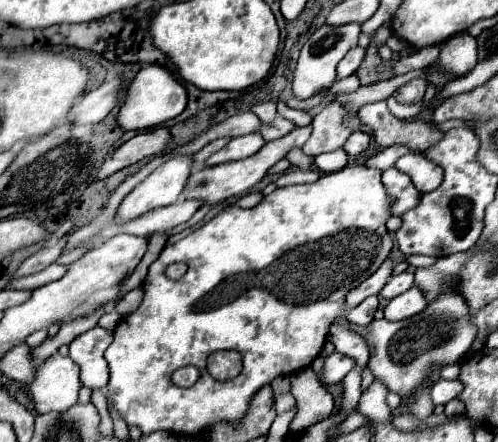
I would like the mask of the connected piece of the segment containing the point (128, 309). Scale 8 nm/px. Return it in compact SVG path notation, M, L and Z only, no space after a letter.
M143 289L129 291L129 293L115 305L115 309L117 309L117 313L119 313L121 317L125 317L125 315L133 313L133 311L141 305L141 299L143 299Z

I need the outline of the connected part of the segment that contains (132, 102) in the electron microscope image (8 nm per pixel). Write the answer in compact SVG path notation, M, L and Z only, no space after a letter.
M145 65L125 89L125 99L117 113L117 125L123 131L151 129L165 121L175 119L185 109L185 105L187 105L187 91L179 81L175 81L171 71L159 65Z

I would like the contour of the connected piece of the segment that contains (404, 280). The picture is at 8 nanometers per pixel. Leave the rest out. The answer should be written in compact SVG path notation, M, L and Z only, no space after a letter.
M401 273L401 275L391 277L391 279L387 281L387 285L381 289L379 295L381 295L383 299L391 301L391 299L395 299L397 295L405 293L407 289L411 289L411 285L413 285L413 273Z

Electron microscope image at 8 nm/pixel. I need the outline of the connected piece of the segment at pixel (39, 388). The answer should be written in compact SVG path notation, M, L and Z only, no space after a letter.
M51 355L41 367L37 367L35 379L27 387L37 413L67 411L77 403L79 389L79 367L69 357L61 355Z

